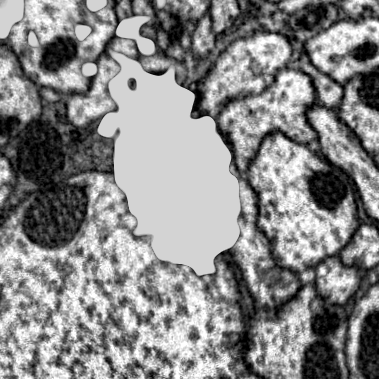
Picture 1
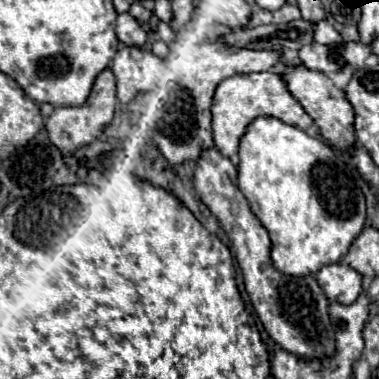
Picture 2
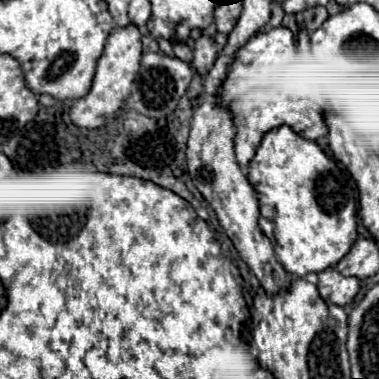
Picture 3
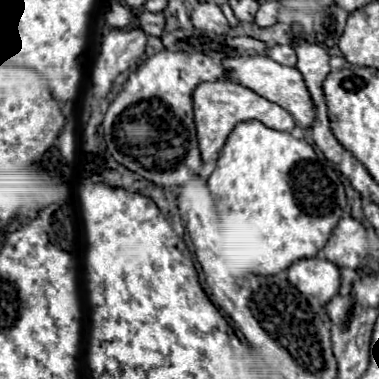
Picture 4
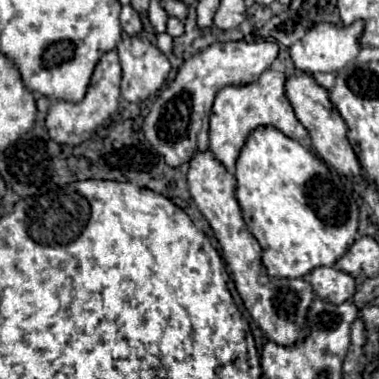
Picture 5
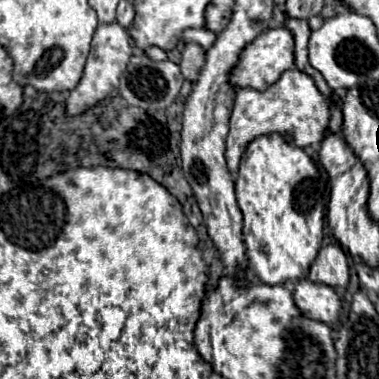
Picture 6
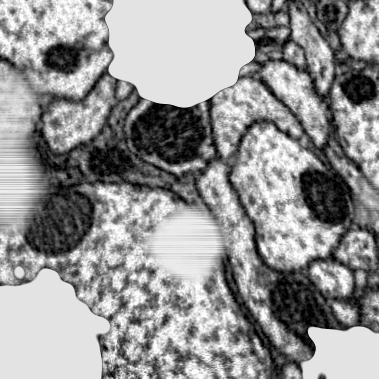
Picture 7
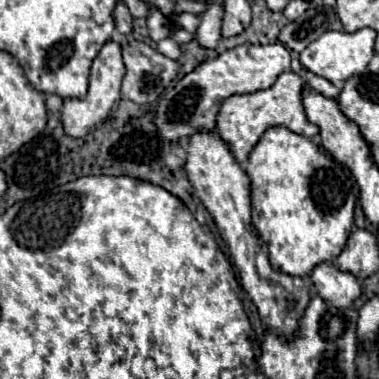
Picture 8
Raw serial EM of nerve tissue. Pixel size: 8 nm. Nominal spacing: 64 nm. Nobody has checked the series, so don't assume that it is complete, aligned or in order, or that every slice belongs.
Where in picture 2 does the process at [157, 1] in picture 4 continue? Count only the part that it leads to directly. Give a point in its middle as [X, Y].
[183, 4]

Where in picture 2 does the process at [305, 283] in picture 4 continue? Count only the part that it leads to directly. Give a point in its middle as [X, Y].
[342, 286]

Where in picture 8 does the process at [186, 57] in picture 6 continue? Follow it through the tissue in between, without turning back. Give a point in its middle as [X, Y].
[209, 36]

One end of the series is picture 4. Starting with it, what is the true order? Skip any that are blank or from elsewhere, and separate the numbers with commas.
4, 7, 2, 5, 8, 1, 3, 6

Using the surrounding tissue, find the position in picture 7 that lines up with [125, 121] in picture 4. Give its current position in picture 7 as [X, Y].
[138, 125]

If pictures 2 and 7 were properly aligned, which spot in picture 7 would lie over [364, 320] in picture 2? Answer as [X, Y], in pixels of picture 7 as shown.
[363, 317]

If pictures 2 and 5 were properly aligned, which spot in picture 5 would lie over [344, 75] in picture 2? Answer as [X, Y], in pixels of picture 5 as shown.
[328, 73]

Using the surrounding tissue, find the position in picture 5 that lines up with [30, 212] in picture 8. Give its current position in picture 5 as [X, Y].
[40, 207]

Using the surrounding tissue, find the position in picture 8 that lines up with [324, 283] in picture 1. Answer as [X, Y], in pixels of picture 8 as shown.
[324, 288]

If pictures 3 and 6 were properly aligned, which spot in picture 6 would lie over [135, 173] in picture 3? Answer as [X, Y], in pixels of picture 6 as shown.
[129, 165]

